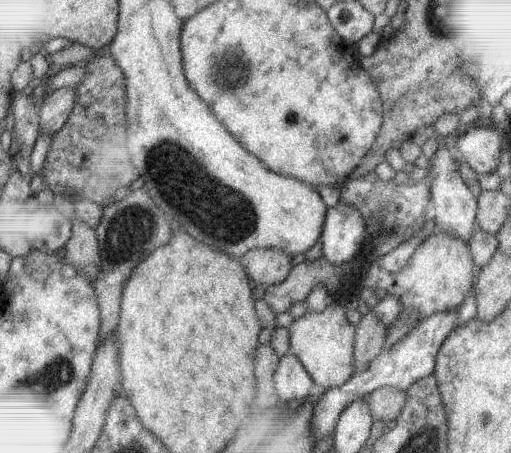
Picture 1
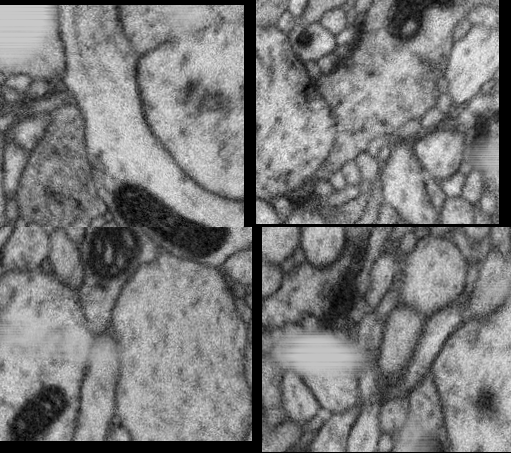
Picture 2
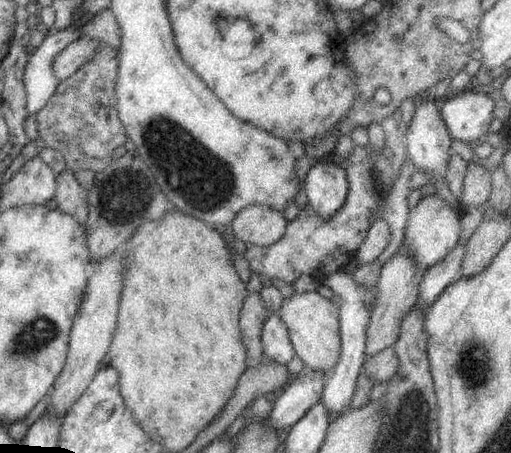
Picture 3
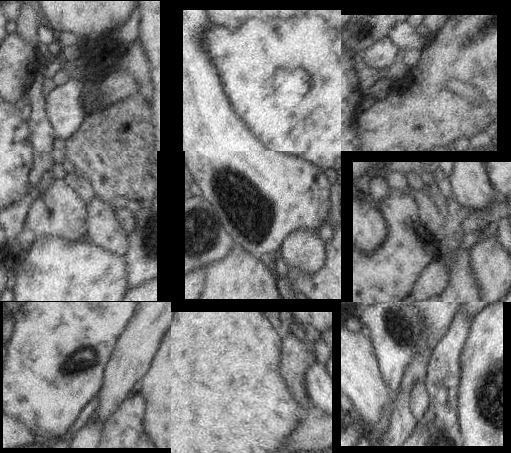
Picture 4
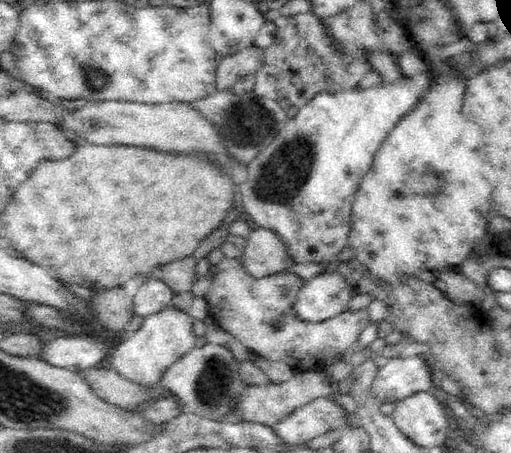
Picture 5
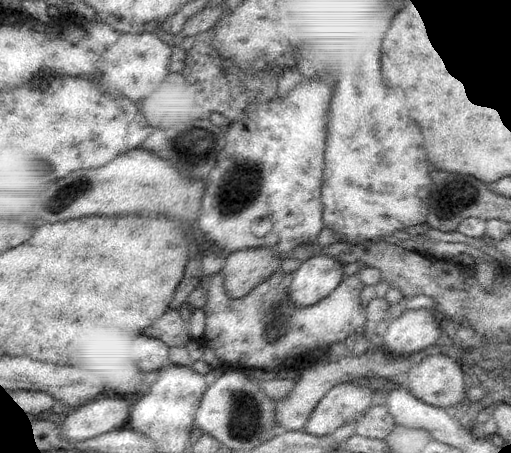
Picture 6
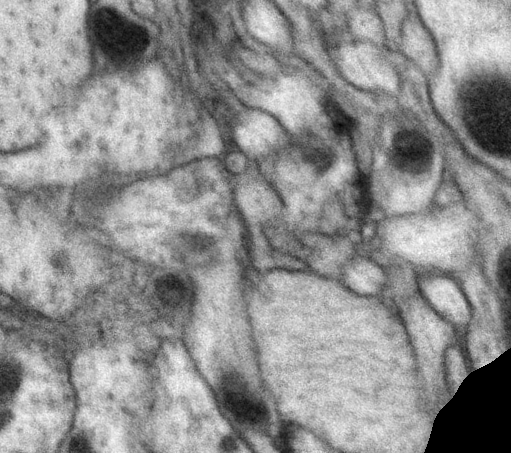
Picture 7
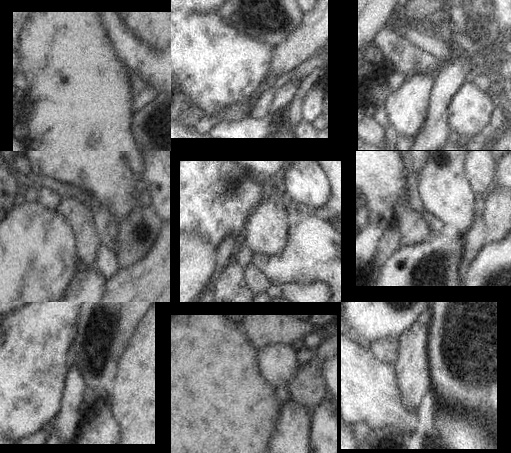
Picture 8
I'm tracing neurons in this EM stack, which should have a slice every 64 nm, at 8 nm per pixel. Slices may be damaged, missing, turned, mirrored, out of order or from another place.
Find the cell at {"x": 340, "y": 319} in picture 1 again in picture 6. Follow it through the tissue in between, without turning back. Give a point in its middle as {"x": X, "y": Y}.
{"x": 165, "y": 415}

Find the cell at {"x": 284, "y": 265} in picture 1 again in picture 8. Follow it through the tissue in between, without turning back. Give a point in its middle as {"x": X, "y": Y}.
{"x": 266, "y": 233}

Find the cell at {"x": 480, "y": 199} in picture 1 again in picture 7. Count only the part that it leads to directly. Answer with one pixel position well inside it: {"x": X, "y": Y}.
{"x": 363, "y": 22}

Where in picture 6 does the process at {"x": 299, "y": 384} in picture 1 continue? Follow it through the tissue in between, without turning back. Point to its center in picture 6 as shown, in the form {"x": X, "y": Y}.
{"x": 149, "y": 354}

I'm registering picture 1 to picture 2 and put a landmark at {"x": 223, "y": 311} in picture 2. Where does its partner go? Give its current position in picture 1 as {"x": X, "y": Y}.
{"x": 241, "y": 305}

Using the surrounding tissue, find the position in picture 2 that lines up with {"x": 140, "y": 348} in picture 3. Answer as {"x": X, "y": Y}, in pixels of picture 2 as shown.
{"x": 151, "y": 403}

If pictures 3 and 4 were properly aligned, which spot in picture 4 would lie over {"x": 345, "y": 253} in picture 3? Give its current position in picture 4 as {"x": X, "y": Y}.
{"x": 393, "y": 300}

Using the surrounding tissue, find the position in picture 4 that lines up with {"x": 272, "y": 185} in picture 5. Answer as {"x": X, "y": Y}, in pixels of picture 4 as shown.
{"x": 255, "y": 221}

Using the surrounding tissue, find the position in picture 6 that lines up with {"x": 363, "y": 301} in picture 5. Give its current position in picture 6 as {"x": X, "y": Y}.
{"x": 348, "y": 272}

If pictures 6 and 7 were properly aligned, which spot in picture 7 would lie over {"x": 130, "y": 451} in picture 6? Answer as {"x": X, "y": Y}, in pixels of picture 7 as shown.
{"x": 472, "y": 266}

